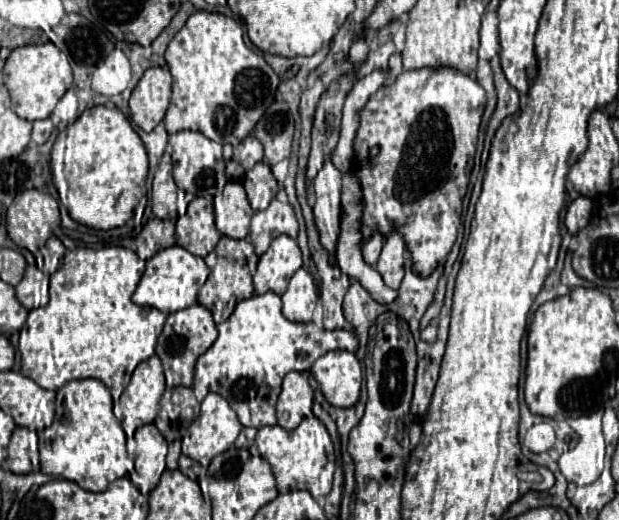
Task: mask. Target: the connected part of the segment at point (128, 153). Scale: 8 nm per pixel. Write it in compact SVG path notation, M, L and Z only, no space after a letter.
M93 106L85 110L73 125L69 124L57 136L51 150L51 172L59 202L69 210L69 216L75 222L97 230L111 230L123 226L133 216L135 206L147 194L147 166L147 152L139 134L133 130L131 122L123 116L121 110L107 106Z

